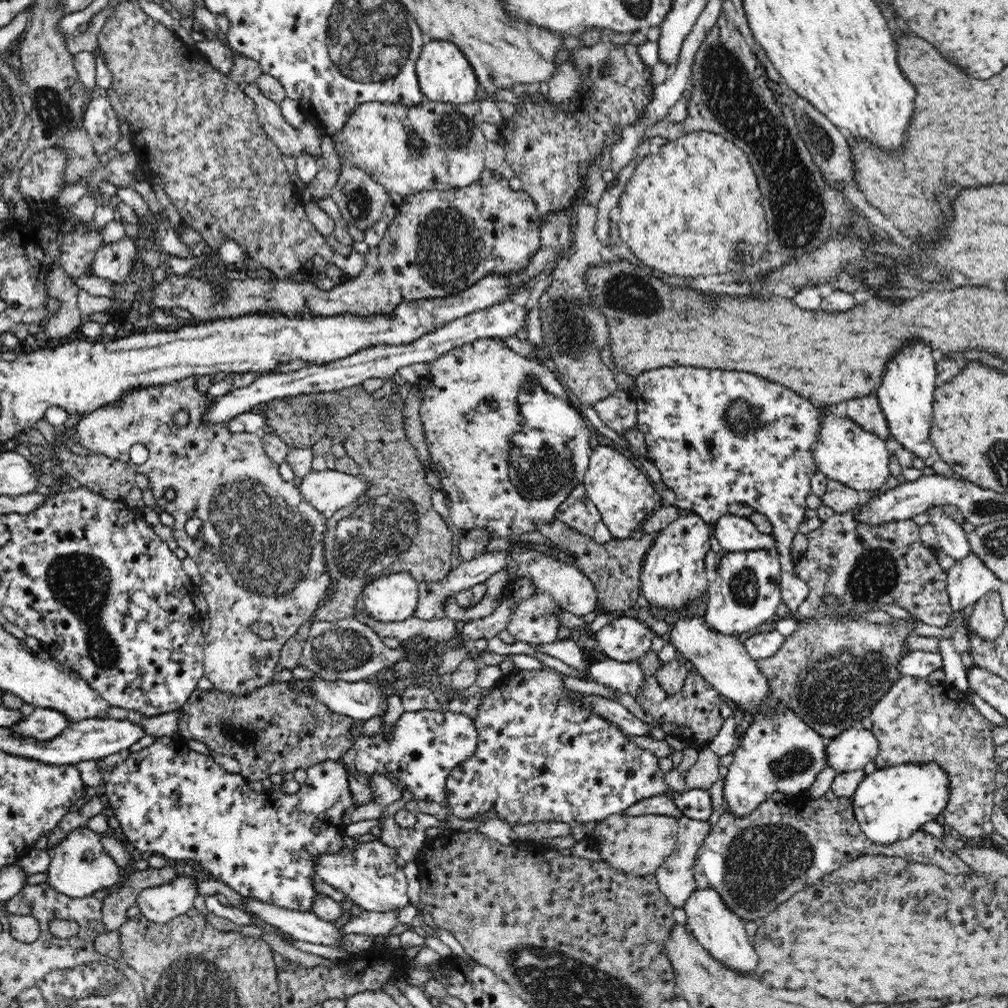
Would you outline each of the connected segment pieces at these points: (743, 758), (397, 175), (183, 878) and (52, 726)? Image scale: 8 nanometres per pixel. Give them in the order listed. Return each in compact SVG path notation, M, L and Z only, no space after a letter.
M780 703L778 707L781 709L777 715L754 719L732 753L732 764L725 769L724 786L722 786L724 802L726 810L737 818L746 818L746 815L753 813L762 803L770 803L771 796L776 790L784 792L786 796L808 791L808 788L814 784L816 774L826 768L826 755L824 755L826 745L824 746L822 742L822 736L810 728L786 704L782 706Z
M488 98L467 104L431 102L424 100L415 106L368 102L358 106L349 116L342 132L331 138L334 148L349 163L369 174L386 190L410 196L422 191L462 188L476 182L485 170L487 141L481 124L499 121L500 113L496 102Z
M181 873L172 882L142 888L138 892L136 905L140 914L158 925L166 924L174 917L186 914L196 898L196 882L190 874Z
M34 707L30 715L6 727L12 737L49 741L56 738L67 726L68 719L54 709Z

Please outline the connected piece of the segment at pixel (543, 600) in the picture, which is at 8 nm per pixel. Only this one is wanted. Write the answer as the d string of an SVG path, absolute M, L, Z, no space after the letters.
M534 592L514 608L507 626L514 638L531 645L548 644L556 640L561 623L557 620L555 611L560 609L548 593Z

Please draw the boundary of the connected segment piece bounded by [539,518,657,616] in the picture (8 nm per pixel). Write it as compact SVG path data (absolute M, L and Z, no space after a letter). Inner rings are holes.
M557 518L549 526L541 526L540 534L551 538L556 548L572 550L574 556L582 550L582 564L572 564L579 569L593 584L596 590L596 601L601 616L618 611L631 612L638 606L638 596L641 594L640 574L644 554L650 548L652 538L657 532L638 533L625 539L610 539L605 544L598 544L590 535L580 534Z

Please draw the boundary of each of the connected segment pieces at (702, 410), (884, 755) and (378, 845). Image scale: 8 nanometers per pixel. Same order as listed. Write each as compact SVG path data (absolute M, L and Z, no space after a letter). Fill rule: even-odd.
M662 366L646 372L640 372L635 376L634 386L627 391L630 398L634 400L636 405L636 424L634 427L643 432L646 458L658 467L661 476L661 484L666 486L676 494L675 505L678 508L684 508L692 513L696 513L702 517L707 523L714 524L721 516L728 513L728 507L731 504L741 503L748 505L752 510L765 514L771 522L773 528L773 537L778 541L777 551L779 553L780 569L780 599L789 610L789 615L793 616L798 612L798 607L808 595L810 588L800 580L796 575L795 562L791 557L792 538L798 533L798 524L805 520L804 510L808 508L806 498L811 492L812 477L819 471L813 457L814 447L817 445L817 436L821 432L821 420L830 411L827 406L820 404L816 407L815 401L806 398L805 395L798 394L786 388L778 382L770 382L766 378L756 376L756 374L746 374L746 372L728 372L728 370L714 369L713 367L698 366Z
M903 676L897 679L888 692L874 704L869 714L872 722L871 731L878 739L878 752L874 756L874 768L880 770L903 764L925 765L934 763L946 772L950 794L946 798L946 808L940 812L945 817L944 827L954 829L963 838L985 837L983 826L991 821L993 811L993 796L996 792L995 774L999 770L995 761L995 746L992 739L990 723L971 701L945 682L932 686L926 679Z
M380 840L355 843L353 849L344 846L336 852L324 852L314 858L314 874L328 886L342 892L344 900L364 911L388 912L408 906L408 883L399 852Z

